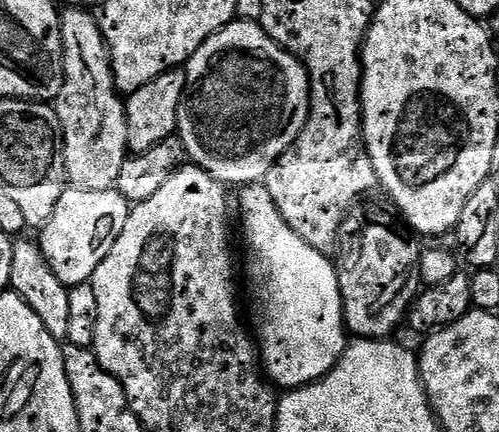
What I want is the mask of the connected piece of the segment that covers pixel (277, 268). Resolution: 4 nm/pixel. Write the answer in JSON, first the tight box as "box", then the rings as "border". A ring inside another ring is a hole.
{"box":[237,184,349,389],"border":[[[252,184],[240,192],[243,193],[239,196],[239,204],[237,200],[237,208],[243,211],[243,236],[251,247],[247,272],[255,287],[255,300],[263,311],[263,317],[259,320],[259,336],[257,332],[261,368],[276,389],[304,388],[314,380],[328,376],[334,370],[335,363],[343,357],[349,343],[349,333],[343,322],[339,273],[332,261],[330,264],[305,237],[295,233],[298,231],[279,212],[266,186]]]}

